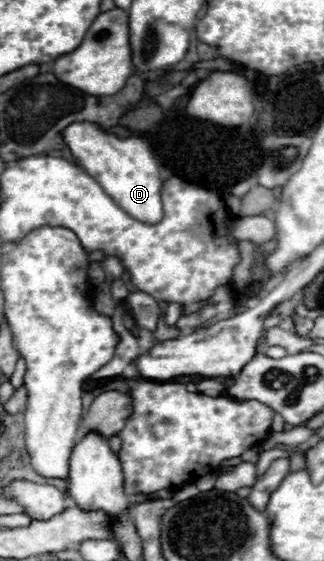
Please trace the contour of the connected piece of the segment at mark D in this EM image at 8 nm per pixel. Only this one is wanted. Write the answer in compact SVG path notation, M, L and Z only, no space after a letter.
M72 123L72 127L64 129L64 141L86 173L92 175L128 215L148 225L162 221L164 209L160 197L160 169L150 145L142 137L128 137L128 141L122 141L116 135L104 133L94 123Z

